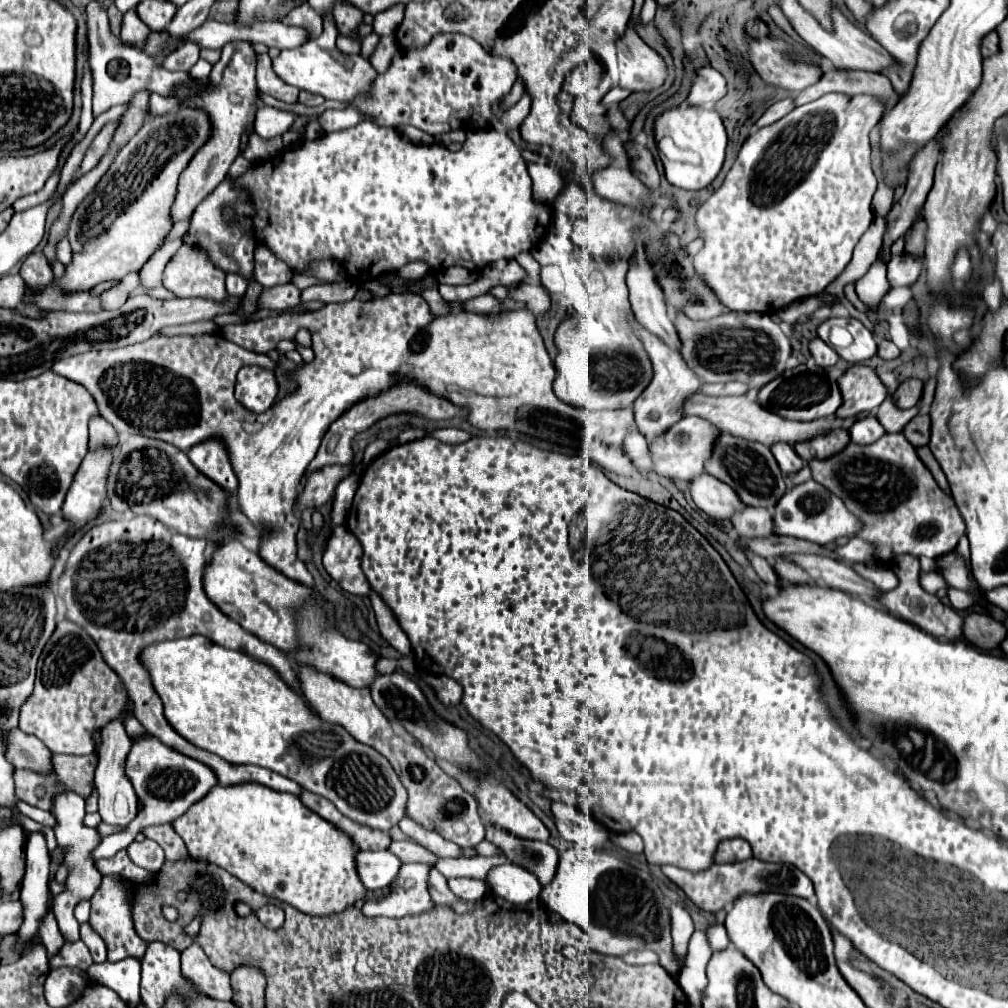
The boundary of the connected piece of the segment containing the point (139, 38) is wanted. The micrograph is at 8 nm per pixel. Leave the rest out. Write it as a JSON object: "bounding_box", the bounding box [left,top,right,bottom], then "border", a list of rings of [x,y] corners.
{"bounding_box":[121,9,149,45],"border":[[[129,9],[125,15],[123,15],[123,25],[121,25],[121,39],[125,43],[135,43],[135,45],[141,45],[147,35],[149,35],[149,27],[139,19],[137,11],[135,9]]]}

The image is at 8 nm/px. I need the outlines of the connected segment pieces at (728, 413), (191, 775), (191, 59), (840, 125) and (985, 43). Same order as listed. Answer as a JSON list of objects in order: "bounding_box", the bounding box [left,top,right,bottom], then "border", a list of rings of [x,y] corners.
[{"bounding_box":[685,393,857,447],"border":[[[697,393],[695,397],[691,397],[685,403],[685,415],[699,415],[709,419],[713,425],[717,425],[721,431],[727,431],[735,437],[743,437],[743,439],[751,439],[751,441],[759,441],[767,447],[771,447],[771,443],[777,441],[785,441],[785,443],[801,443],[813,437],[819,437],[827,431],[833,429],[849,429],[851,423],[855,423],[857,417],[853,419],[839,419],[839,417],[831,417],[831,419],[815,419],[815,421],[807,421],[807,423],[799,423],[799,421],[789,421],[783,419],[763,407],[759,407],[757,399],[751,399],[751,395],[739,395],[739,397],[707,397],[703,393]]]},{"bounding_box":[95,735,217,859],"border":[[[153,735],[141,739],[133,745],[131,753],[127,755],[127,777],[131,779],[133,789],[139,797],[139,803],[141,803],[139,813],[123,833],[101,839],[99,847],[95,847],[95,859],[113,857],[119,849],[127,847],[141,829],[145,829],[149,825],[173,823],[173,819],[181,817],[193,803],[203,799],[203,795],[207,795],[213,785],[217,785],[217,777],[209,767],[163,745]]]},{"bounding_box":[161,43,199,71],"border":[[[185,43],[173,53],[169,53],[169,57],[161,61],[161,65],[167,71],[189,71],[197,63],[197,59],[199,59],[199,47],[195,43]]]},{"bounding_box":[693,93,883,313],"border":[[[829,93],[819,97],[817,101],[811,101],[807,105],[795,107],[791,113],[781,117],[779,121],[755,131],[741,147],[737,161],[733,163],[731,171],[727,173],[723,185],[699,207],[695,223],[701,231],[701,237],[705,239],[705,247],[693,257],[695,271],[703,275],[703,281],[715,291],[719,301],[727,305],[731,311],[757,311],[757,313],[777,313],[777,309],[803,299],[811,295],[819,295],[835,277],[847,267],[851,261],[853,247],[861,239],[861,235],[869,229],[873,221],[873,211],[871,211],[871,199],[877,191],[877,179],[871,169],[871,147],[869,147],[869,133],[877,125],[883,113],[883,103],[871,95],[841,95],[841,93]]]},{"bounding_box":[981,31,999,57],"border":[[[991,31],[991,33],[987,33],[985,39],[981,39],[981,55],[991,57],[991,55],[995,55],[995,51],[999,51],[999,37],[995,31]]]}]

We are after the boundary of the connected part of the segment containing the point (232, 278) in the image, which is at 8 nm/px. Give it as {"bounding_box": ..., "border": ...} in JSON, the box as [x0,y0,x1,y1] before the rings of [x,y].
{"bounding_box":[227,273,249,297],"border":[[[227,273],[227,293],[233,297],[241,297],[249,287],[249,279],[239,273]]]}

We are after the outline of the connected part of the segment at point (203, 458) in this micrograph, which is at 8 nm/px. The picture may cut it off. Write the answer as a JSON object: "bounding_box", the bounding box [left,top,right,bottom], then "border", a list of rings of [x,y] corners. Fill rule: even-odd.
{"bounding_box":[187,439,237,495],"border":[[[209,439],[205,443],[199,443],[187,453],[187,457],[191,459],[191,463],[195,463],[195,467],[199,467],[199,471],[203,471],[203,475],[215,479],[215,483],[219,483],[223,491],[227,491],[229,495],[237,491],[237,477],[231,471],[229,455],[221,441]]]}

